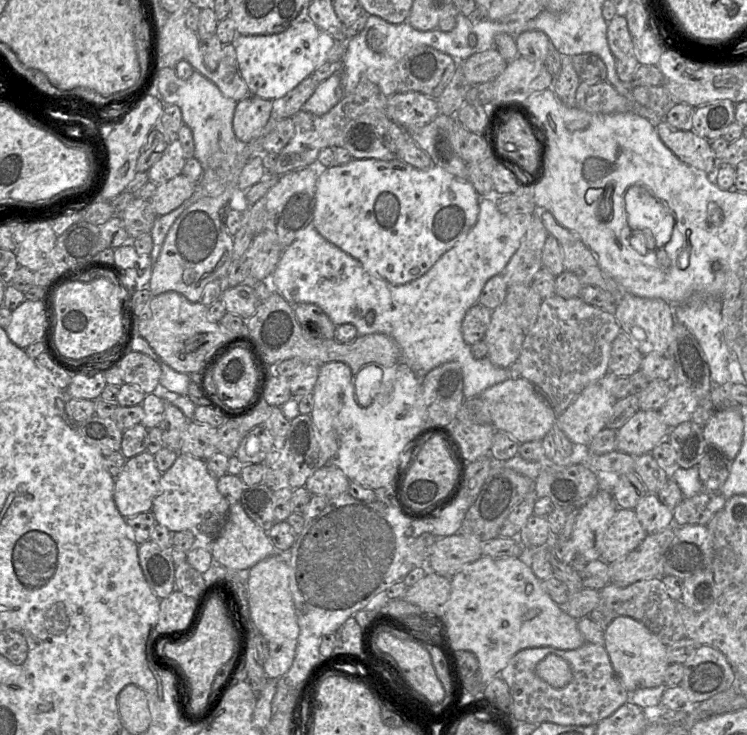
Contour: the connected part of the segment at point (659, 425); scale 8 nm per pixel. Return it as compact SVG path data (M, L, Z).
M639 409L619 430L617 450L632 456L649 454L669 431L658 411Z

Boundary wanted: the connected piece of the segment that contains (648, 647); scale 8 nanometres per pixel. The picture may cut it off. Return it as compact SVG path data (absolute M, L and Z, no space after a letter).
M626 616L615 618L604 630L603 645L616 675L629 693L664 685L666 669L671 663L667 646L641 622Z

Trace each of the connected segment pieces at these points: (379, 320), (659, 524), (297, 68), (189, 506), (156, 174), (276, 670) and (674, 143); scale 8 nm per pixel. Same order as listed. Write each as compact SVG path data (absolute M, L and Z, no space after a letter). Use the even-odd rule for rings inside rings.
M480 198L477 221L467 236L447 251L425 275L404 285L392 285L371 275L358 260L326 240L314 226L309 226L283 250L270 276L270 284L291 304L310 303L319 306L336 326L352 324L360 336L372 333L389 336L401 349L401 363L409 366L420 378L443 363L453 361L459 363L463 372L465 399L478 397L487 388L512 377L508 368L496 366L488 358L476 359L472 356L470 346L462 337L462 319L466 311L478 303L485 283L491 277L502 274L519 248L533 214L503 215L498 211L494 198Z
M647 494L634 510L648 534L674 526L673 510L663 504L656 494Z
M305 20L278 34L239 34L232 45L236 51L240 74L252 95L274 100L286 95L326 63L329 51L336 43L337 40L331 35L310 20Z
M179 453L174 464L162 473L160 493L153 501L151 512L154 514L156 522L171 532L191 531L196 538L196 546L194 547L208 547L210 549L222 530L229 508L230 504L219 492L217 479L209 472L206 460Z
M173 139L162 157L147 171L149 181L161 184L182 174L186 158L179 140Z
M277 553L252 566L246 572L246 583L251 621L267 640L269 646L269 656L265 662L264 671L268 679L278 679L290 669L293 663L299 636L299 626L290 590L290 567L284 560L284 555Z
M665 120L655 127L663 143L684 163L706 173L719 168L709 140L691 130L679 130Z

